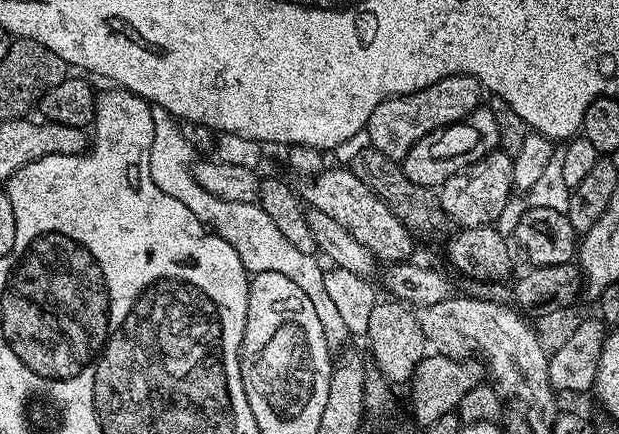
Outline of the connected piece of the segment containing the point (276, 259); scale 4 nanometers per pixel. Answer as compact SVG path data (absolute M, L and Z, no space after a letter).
M155 105L152 109L152 124L154 135L150 149L150 171L156 188L160 188L160 192L168 192L168 196L176 196L176 200L180 200L180 204L184 204L184 208L188 208L188 212L192 212L192 216L196 216L196 220L200 220L203 226L228 240L228 244L236 248L236 256L240 256L240 264L244 264L247 274L253 276L260 272L280 272L288 276L292 284L298 285L304 296L312 300L312 308L316 308L316 317L324 327L324 340L328 340L331 348L338 348L346 341L350 342L352 337L348 327L324 288L326 270L323 263L314 254L300 252L300 248L295 248L283 236L280 228L272 224L268 212L264 212L264 208L257 202L220 200L220 196L212 196L208 188L202 188L192 169L196 161L194 146L182 135L182 130L178 127L181 126L179 119Z

